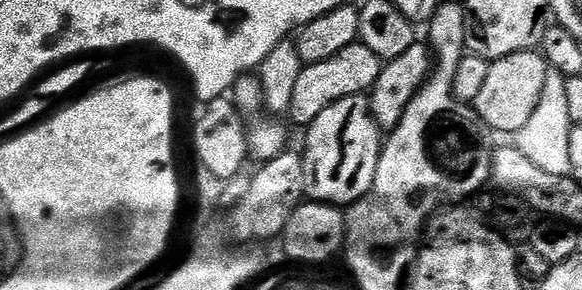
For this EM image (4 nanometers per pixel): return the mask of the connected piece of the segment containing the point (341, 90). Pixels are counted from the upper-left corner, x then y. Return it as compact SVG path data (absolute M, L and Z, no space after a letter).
M356 41L349 48L341 48L337 56L329 56L329 60L321 60L321 64L304 65L301 76L297 76L297 84L293 88L293 100L289 118L292 118L300 128L306 128L312 120L329 108L335 101L343 97L353 97L355 94L366 95L382 72L384 63L362 42Z

